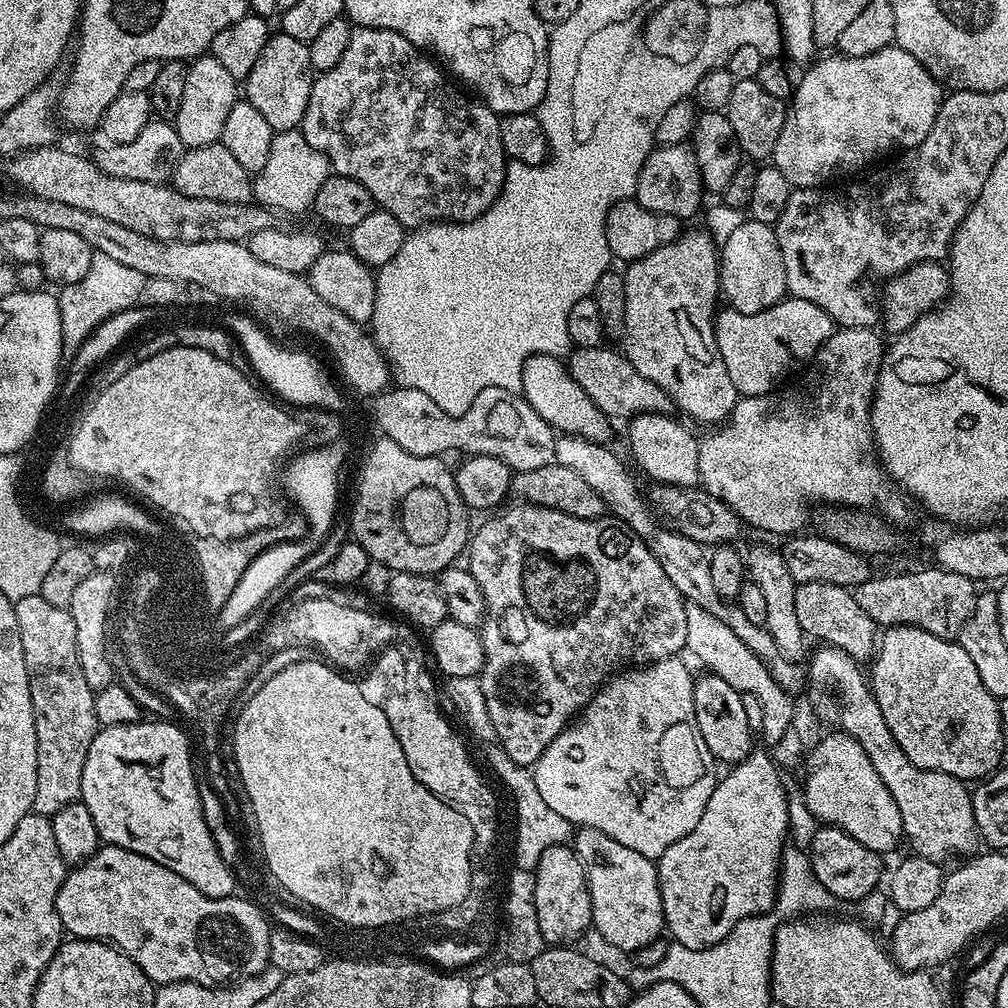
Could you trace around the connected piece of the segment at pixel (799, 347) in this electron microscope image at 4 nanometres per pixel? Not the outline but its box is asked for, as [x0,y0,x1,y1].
[714,297,836,397]

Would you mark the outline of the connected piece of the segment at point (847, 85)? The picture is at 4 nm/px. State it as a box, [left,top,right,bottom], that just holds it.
[774,46,942,188]

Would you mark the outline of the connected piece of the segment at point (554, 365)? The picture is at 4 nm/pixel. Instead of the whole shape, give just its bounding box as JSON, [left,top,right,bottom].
[522,352,609,442]

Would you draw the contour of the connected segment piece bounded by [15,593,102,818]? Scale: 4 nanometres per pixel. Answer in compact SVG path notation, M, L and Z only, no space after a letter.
M39 593L27 595L26 598L15 601L16 621L18 622L18 634L22 642L22 654L26 662L26 674L30 682L30 702L34 706L34 730L36 731L36 753L38 754L38 778L36 779L36 793L32 803L32 811L39 816L52 817L62 806L70 806L80 800L82 790L82 770L86 766L86 754L90 754L90 746L94 742L97 732L102 725L96 717L96 693L92 691L90 682L86 682L86 674L82 674L82 666L78 658L78 638L76 637L76 627L71 611L67 607L56 607L45 600Z

